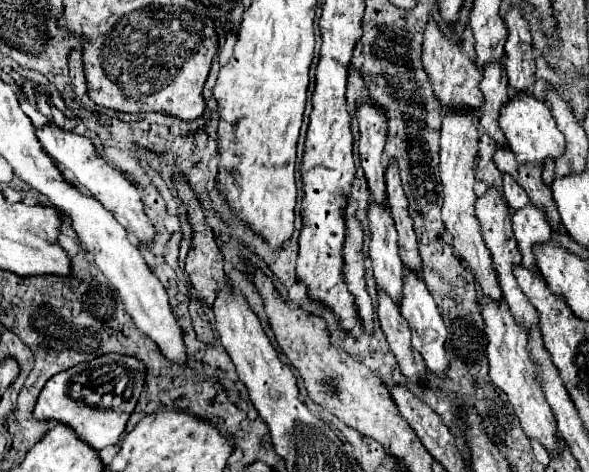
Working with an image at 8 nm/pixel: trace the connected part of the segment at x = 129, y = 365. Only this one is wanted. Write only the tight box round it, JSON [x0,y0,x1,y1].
[32,354,146,450]

